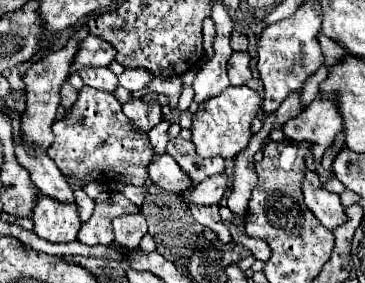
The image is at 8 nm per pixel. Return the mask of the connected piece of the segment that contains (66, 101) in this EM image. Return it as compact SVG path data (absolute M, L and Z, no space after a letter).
M66 81L64 83L64 87L62 87L62 91L60 91L60 95L62 95L62 101L60 101L60 105L68 111L70 107L72 107L72 103L78 99L78 91Z

